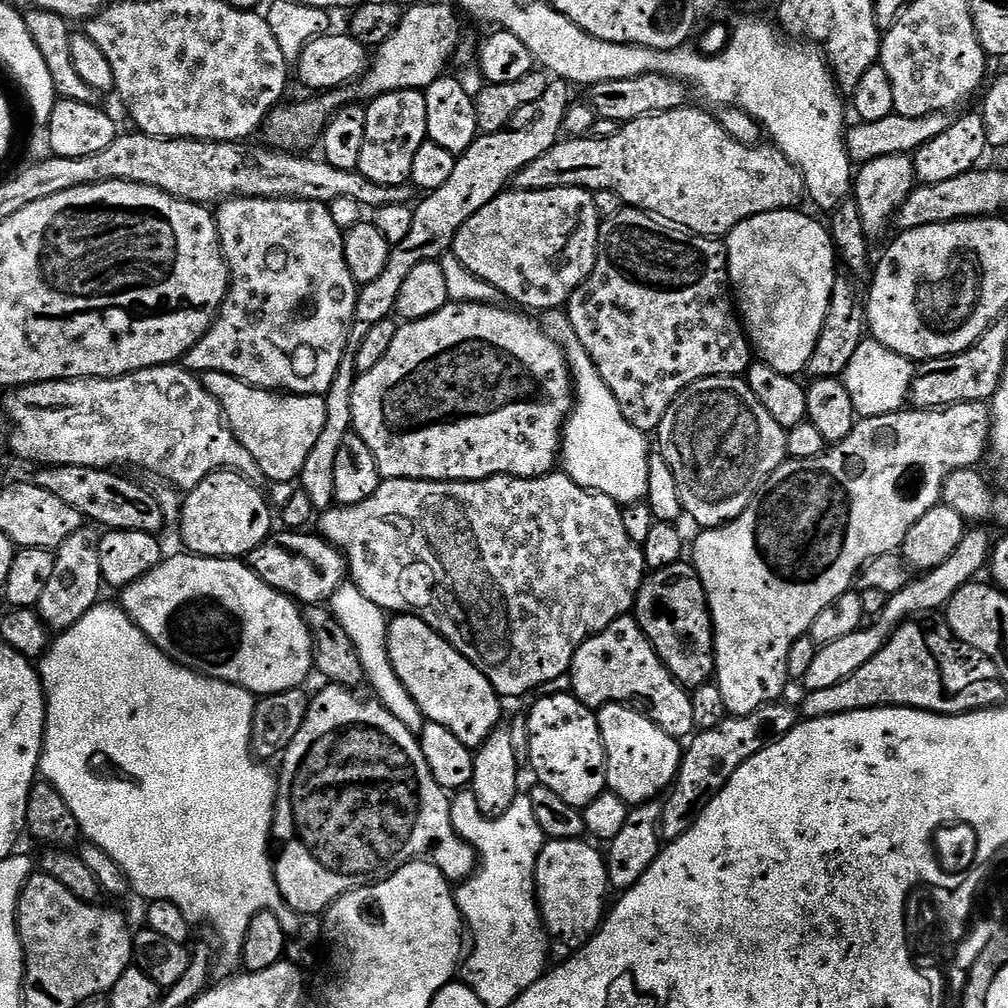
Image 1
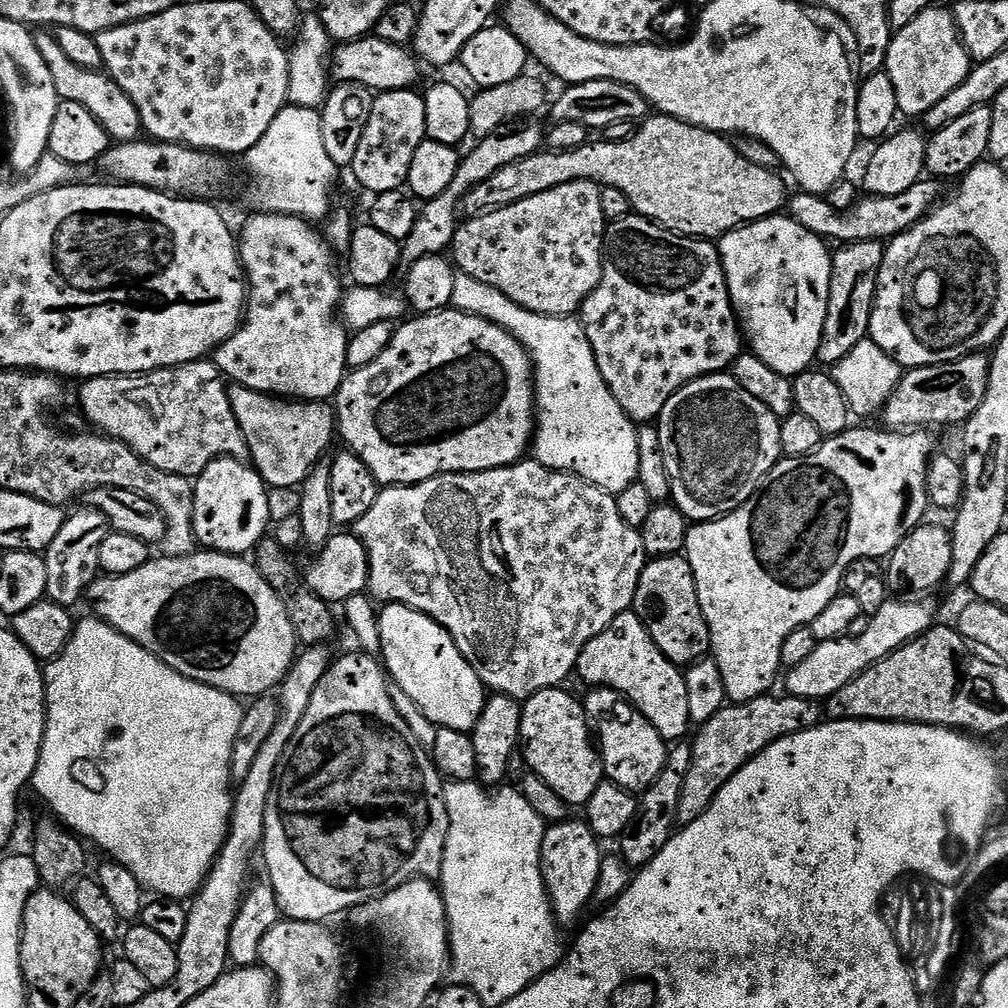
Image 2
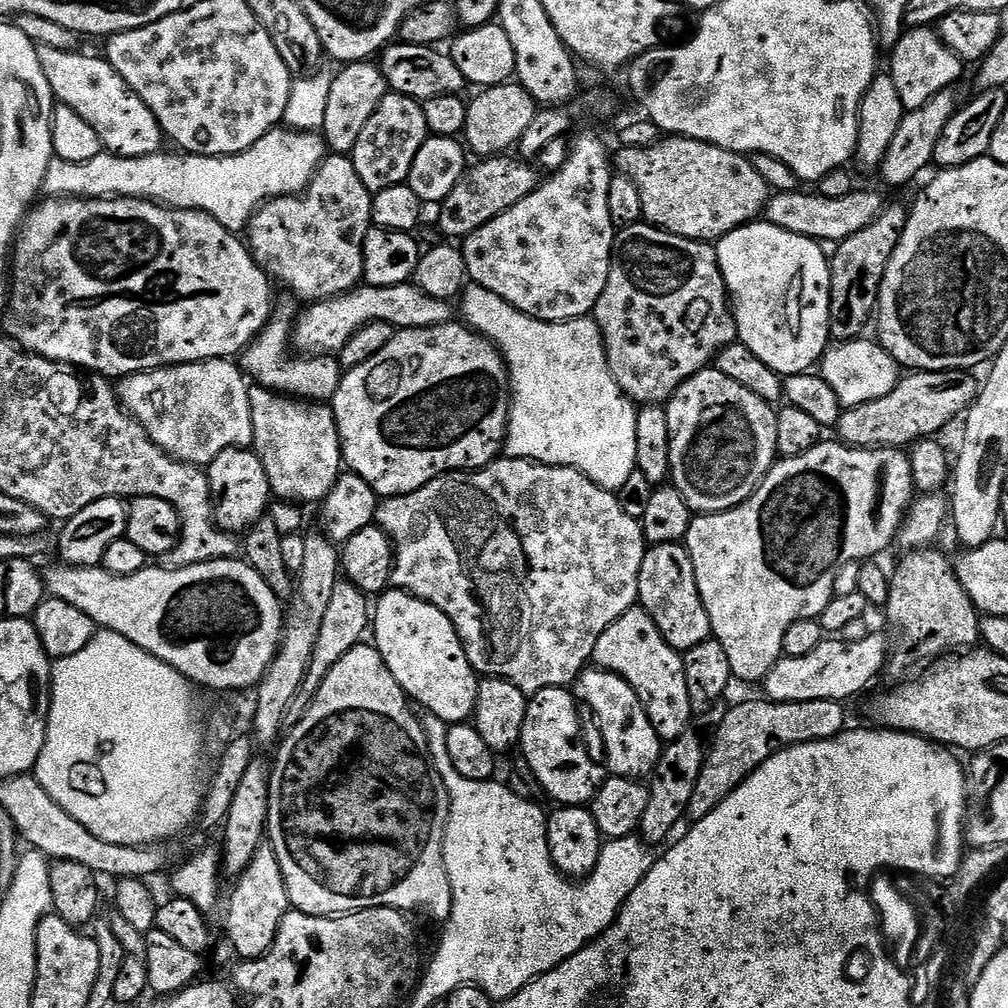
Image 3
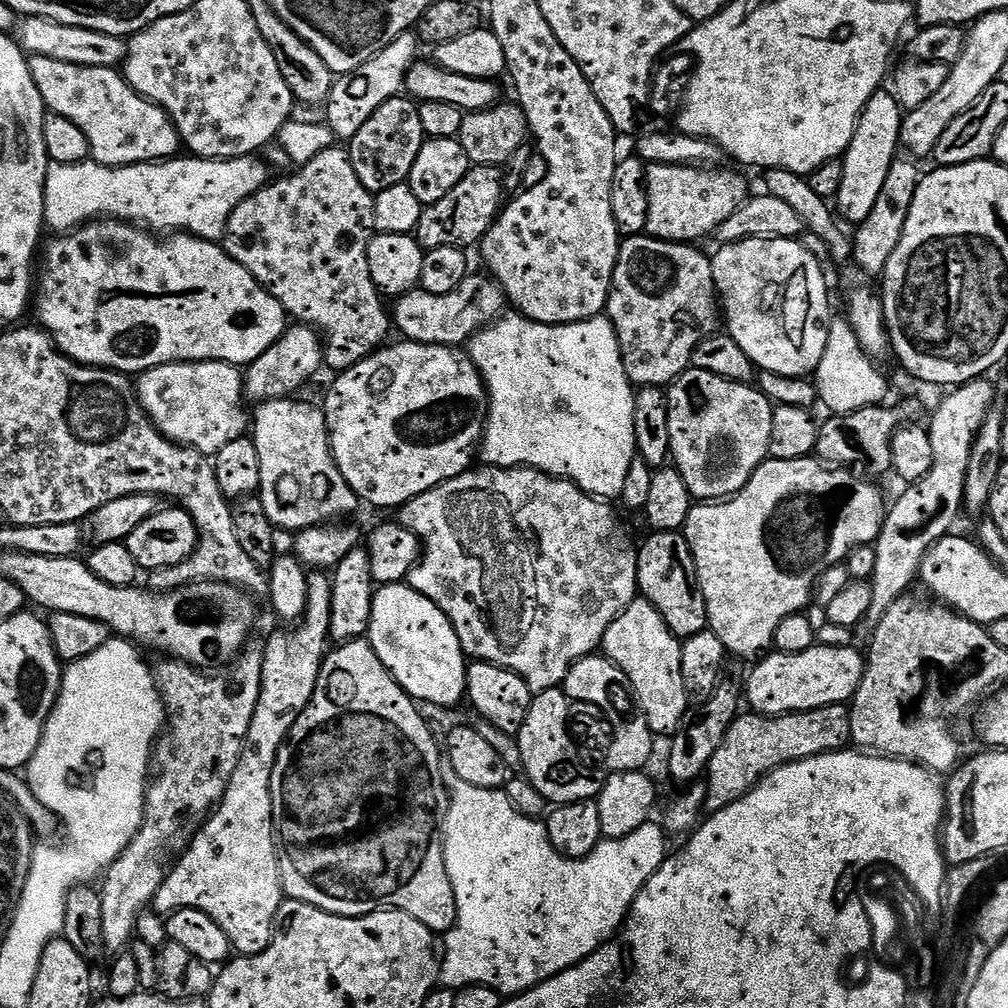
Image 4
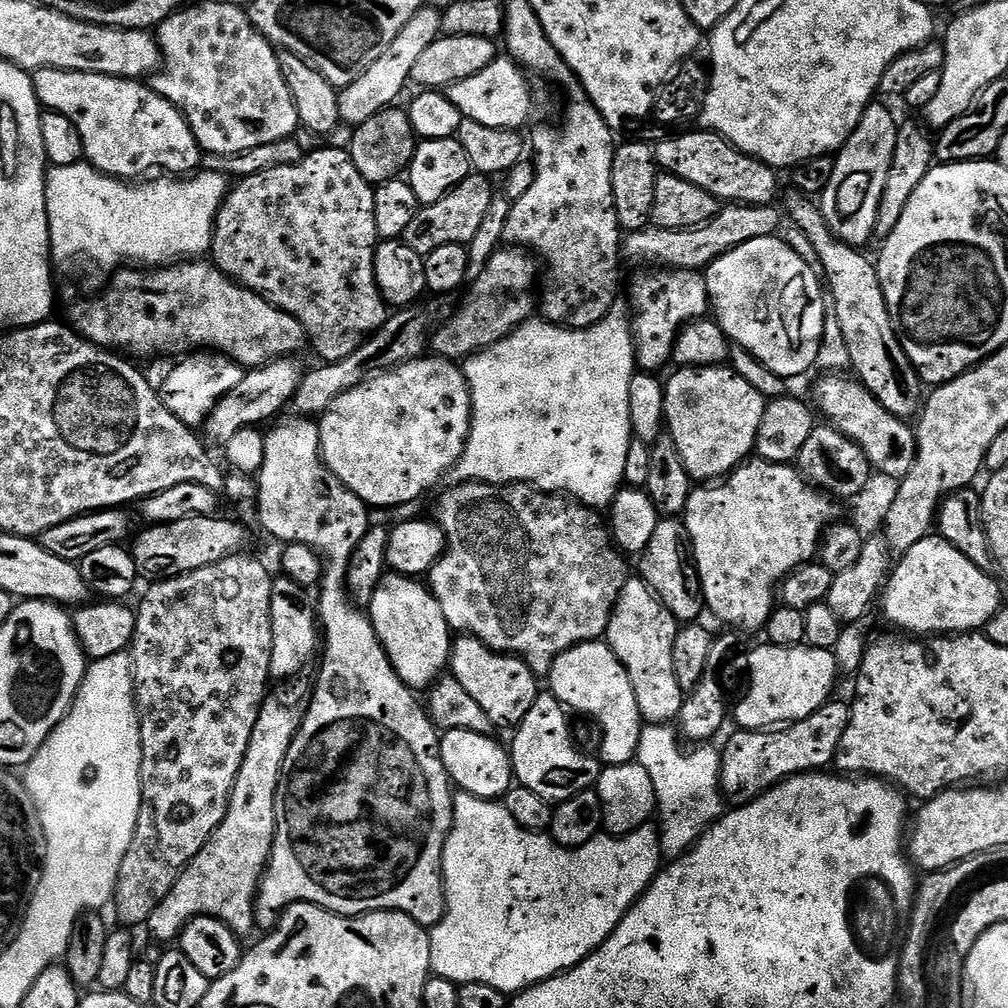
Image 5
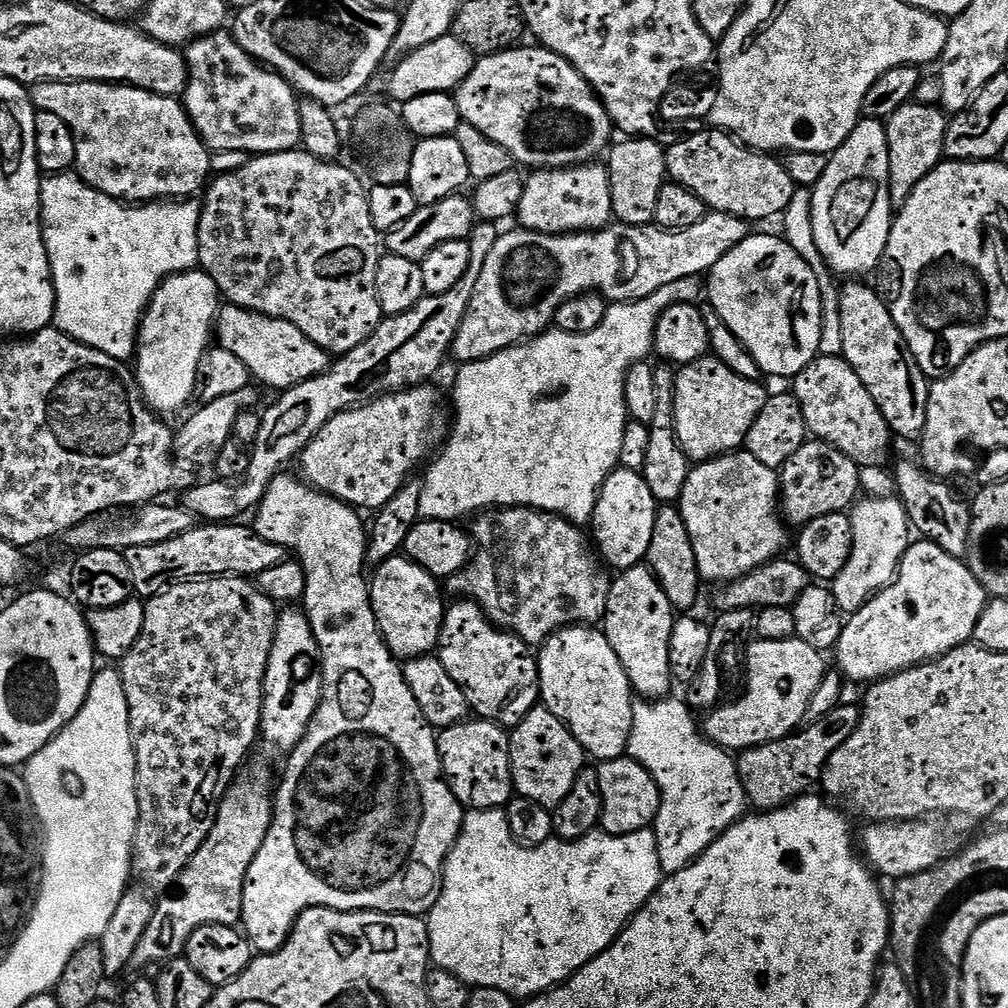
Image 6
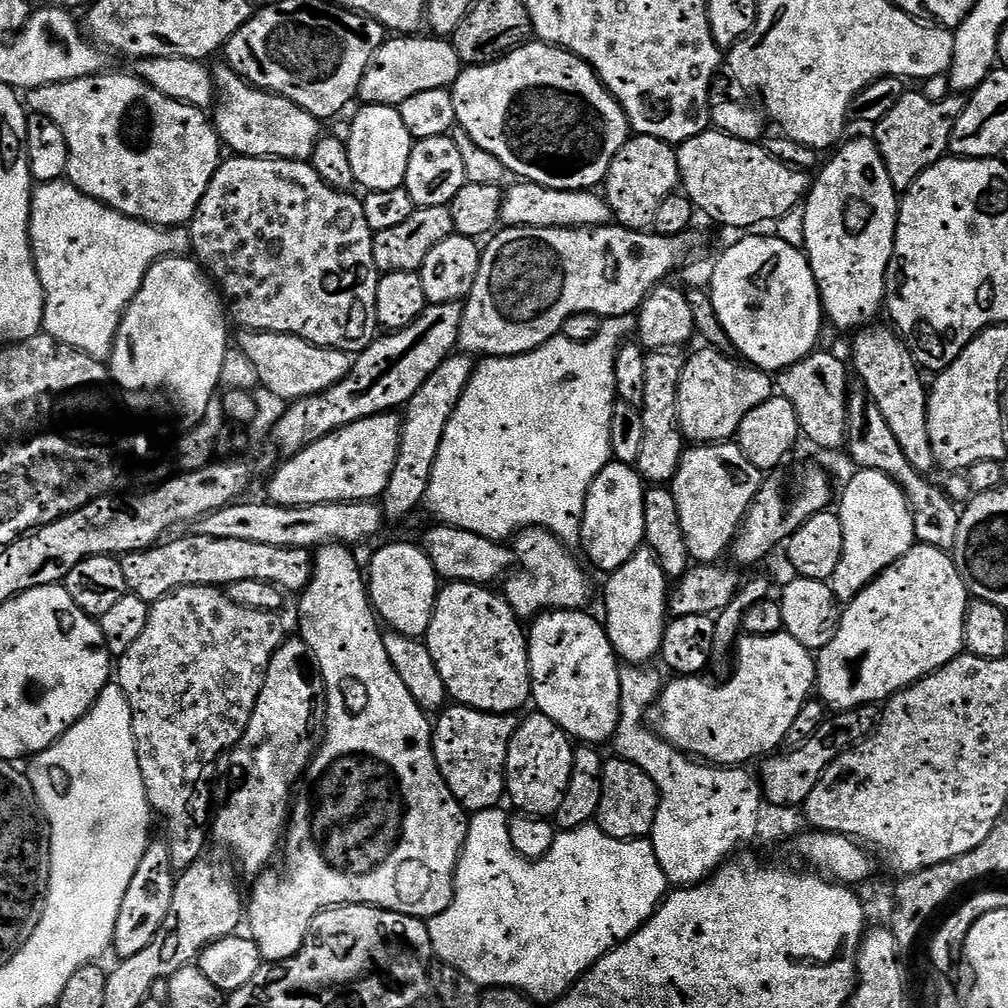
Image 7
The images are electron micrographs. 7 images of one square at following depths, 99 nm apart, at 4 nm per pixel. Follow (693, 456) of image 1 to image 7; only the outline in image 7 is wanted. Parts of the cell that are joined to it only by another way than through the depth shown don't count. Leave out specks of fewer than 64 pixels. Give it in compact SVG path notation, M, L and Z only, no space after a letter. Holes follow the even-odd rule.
M711 346L702 348L701 352L689 355L685 359L682 382L678 382L678 418L682 434L685 441L693 445L728 442L735 437L738 426L742 426L742 418L746 418L746 414L750 414L754 406L762 406L762 402L774 395L774 380L769 373L751 366L744 366L740 372L739 366L730 357L724 356L728 354L721 349Z

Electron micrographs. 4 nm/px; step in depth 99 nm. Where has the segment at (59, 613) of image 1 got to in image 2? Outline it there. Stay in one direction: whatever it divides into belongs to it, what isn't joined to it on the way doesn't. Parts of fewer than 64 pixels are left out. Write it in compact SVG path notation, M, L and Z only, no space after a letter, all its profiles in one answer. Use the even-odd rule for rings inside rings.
M85 507L84 512L76 512L65 519L62 530L58 530L58 538L50 542L44 556L46 562L47 599L71 609L81 599L85 599L88 588L101 575L98 550L102 550L102 542L106 542L110 525L106 514L96 508Z

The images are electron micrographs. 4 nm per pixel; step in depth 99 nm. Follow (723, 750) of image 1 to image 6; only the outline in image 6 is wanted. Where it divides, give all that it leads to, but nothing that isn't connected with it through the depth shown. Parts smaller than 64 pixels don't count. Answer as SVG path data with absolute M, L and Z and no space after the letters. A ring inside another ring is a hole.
M840 703L818 724L809 724L791 736L746 748L739 753L736 769L748 803L753 809L772 812L776 808L783 808L785 804L791 804L798 796L811 793L817 787L830 754L834 754L834 750L838 750L838 746L842 746L842 742L846 742L854 730L858 730L861 709L848 703Z

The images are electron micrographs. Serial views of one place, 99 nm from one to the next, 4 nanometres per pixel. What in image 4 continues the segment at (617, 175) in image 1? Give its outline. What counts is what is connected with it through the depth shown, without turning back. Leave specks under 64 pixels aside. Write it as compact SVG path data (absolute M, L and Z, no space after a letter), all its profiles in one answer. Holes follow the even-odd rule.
M481 164L469 167L462 182L458 182L458 186L454 186L454 190L446 194L446 198L425 207L414 233L416 240L425 250L436 248L440 244L465 250L471 249L471 244L472 247L479 245L484 235L490 230L490 226L500 215L505 200L500 168ZM695 164L648 165L648 215L647 235L657 240L700 242L703 236L711 237L738 210L750 195L748 184L736 172L723 172L720 166Z

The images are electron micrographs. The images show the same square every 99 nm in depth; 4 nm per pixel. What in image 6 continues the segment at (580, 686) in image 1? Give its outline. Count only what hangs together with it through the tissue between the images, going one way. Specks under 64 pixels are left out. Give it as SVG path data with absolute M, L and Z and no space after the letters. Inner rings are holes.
M647 563L623 569L613 579L602 631L610 646L614 646L614 654L618 654L618 662L622 662L622 670L626 670L626 678L630 678L637 697L662 700L674 688L670 670L670 630L675 621L670 598L666 598L666 590L662 590Z

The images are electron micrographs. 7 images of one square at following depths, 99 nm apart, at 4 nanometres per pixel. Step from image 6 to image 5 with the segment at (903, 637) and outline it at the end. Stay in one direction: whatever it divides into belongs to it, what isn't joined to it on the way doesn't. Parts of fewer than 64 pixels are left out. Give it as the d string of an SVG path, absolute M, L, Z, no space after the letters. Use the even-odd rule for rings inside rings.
M930 534L926 538L922 538L922 542L910 546L910 550L906 550L906 554L895 561L894 567L891 569L890 575L886 581L886 587L882 592L882 604L884 600L884 616L894 627L901 628L901 630L896 630L899 630L904 634L911 634L916 638L928 638L933 634L967 634L969 632L975 632L983 629L985 625L987 625L988 619L1002 606L1002 600L1000 600L1000 588L996 585L994 577L995 575L978 570L978 566L974 566L974 562L970 562L970 558L966 558L966 554L962 554L962 550L950 546L950 542L943 540L939 534Z

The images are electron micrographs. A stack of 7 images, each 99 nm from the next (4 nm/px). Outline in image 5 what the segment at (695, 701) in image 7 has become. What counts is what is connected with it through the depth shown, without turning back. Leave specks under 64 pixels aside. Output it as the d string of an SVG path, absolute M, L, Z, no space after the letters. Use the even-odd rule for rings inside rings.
M765 643L764 648L756 648L748 656L748 672L752 675L752 685L748 688L748 693L740 700L740 705L735 705L734 708L734 720L737 720L741 729L747 730L750 728L763 728L765 730L771 730L777 726L787 726L793 724L796 720L804 720L810 714L814 714L819 708L824 707L825 704L829 703L830 697L828 696L832 692L832 687L836 684L836 676L838 677L838 669L836 667L836 659L831 650L813 648L811 646L801 646L798 648L779 648L773 644Z

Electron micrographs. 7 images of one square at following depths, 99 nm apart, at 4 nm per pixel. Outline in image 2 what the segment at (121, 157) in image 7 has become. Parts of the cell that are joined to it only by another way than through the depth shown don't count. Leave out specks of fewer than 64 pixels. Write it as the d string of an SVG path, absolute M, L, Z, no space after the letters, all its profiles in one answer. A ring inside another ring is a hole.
M37 31L35 37L38 54L42 54L42 62L46 62L50 78L54 78L54 86L61 101L69 100L78 102L78 106L86 106L86 110L90 110L90 114L98 118L98 122L107 130L113 141L135 140L141 135L142 125L138 110L133 104L128 103L128 95L113 82L111 76L103 71L84 72L78 66L74 66L74 62L66 58L62 46L58 46L56 37L51 31Z

